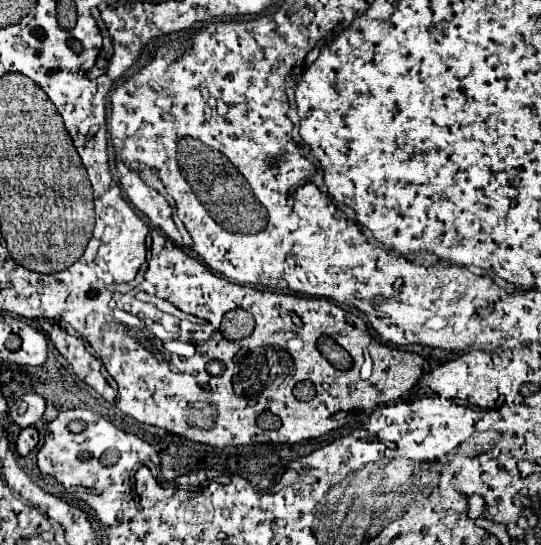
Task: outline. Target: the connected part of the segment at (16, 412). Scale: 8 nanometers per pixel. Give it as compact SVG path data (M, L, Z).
M26 393L14 403L14 407L10 409L10 417L16 425L20 425L24 429L24 427L36 425L42 419L44 409L46 409L44 397L36 395L36 393Z

